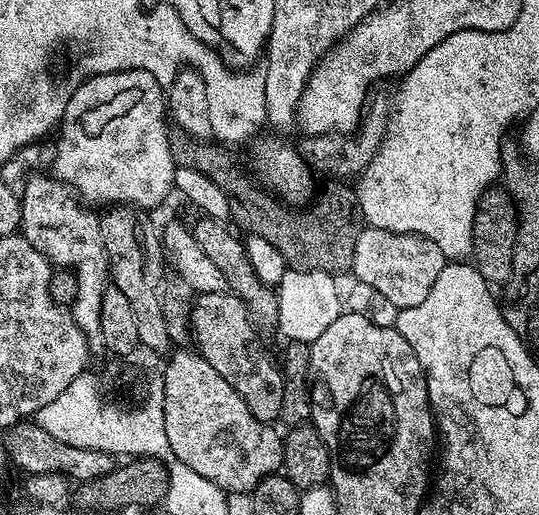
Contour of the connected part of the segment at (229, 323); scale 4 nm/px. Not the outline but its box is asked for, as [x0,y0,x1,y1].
[193,290,285,423]

